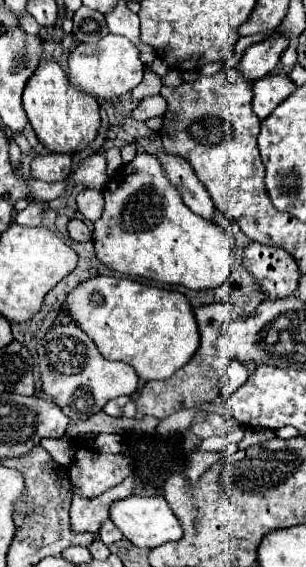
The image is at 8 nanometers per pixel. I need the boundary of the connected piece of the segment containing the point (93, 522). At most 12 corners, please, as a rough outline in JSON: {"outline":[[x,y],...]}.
{"outline":[[135,476],[97,498],[73,494],[71,530],[97,536],[115,500],[131,496]]}

